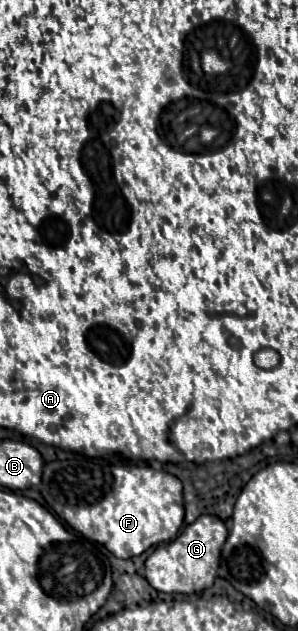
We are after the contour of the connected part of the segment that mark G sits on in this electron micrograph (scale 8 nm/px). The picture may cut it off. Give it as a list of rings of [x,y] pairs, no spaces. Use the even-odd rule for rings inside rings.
[[[200,515],[176,539],[158,545],[148,555],[146,559],[148,583],[164,593],[186,593],[186,595],[212,587],[220,565],[220,551],[226,537],[228,537],[228,529],[220,517]]]

